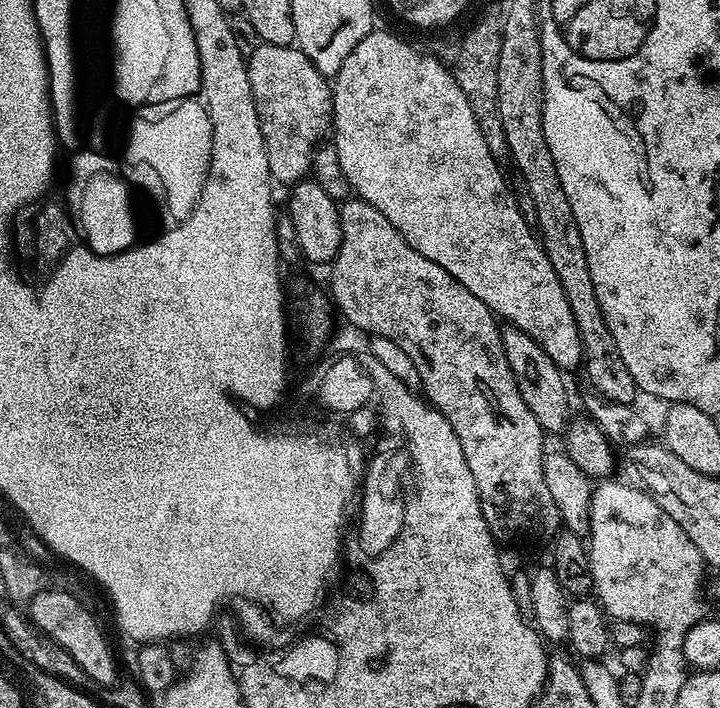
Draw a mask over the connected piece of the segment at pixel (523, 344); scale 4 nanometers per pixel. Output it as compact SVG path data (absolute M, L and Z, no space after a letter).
M508 326L501 331L500 337L504 343L504 353L506 362L510 366L510 374L514 374L518 394L522 394L522 402L526 402L530 414L534 414L534 418L538 418L540 427L544 429L545 433L563 433L566 421L569 419L569 417L567 418L568 392L564 389L565 373L553 362L550 354L546 354L546 350L542 350L542 346L538 346L538 342L534 342L534 338L530 338L530 334Z

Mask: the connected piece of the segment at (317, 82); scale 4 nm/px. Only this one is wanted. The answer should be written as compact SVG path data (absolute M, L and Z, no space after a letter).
M261 43L249 53L246 60L247 77L250 78L251 94L254 95L255 109L258 111L259 129L262 130L263 145L266 146L267 165L273 181L291 186L303 179L311 169L311 154L324 130L332 121L332 92L327 77L306 58L299 47L286 47Z

